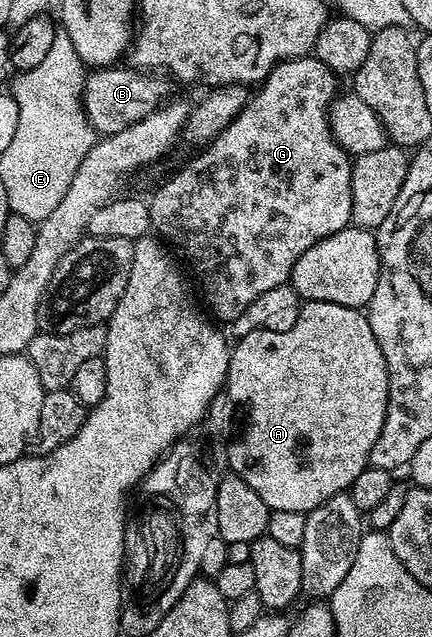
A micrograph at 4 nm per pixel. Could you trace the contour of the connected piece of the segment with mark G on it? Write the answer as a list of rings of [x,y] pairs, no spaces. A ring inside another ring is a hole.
[[[315,56],[292,58],[279,63],[269,73],[268,78],[250,93],[249,101],[245,103],[239,116],[235,116],[235,120],[231,120],[231,124],[227,124],[227,128],[223,128],[223,132],[219,132],[219,136],[215,136],[213,141],[197,152],[197,155],[174,178],[167,179],[154,192],[153,198],[148,199],[152,229],[170,247],[178,246],[185,253],[190,268],[197,273],[197,278],[201,281],[201,290],[205,293],[206,303],[204,302],[204,305],[206,307],[209,305],[225,321],[225,324],[232,323],[233,319],[241,315],[243,308],[247,308],[247,304],[259,300],[259,296],[263,296],[263,292],[271,292],[271,288],[286,285],[295,268],[295,260],[299,260],[299,256],[303,256],[303,252],[307,252],[307,248],[311,248],[311,244],[339,232],[343,227],[352,223],[351,172],[353,171],[353,158],[333,139],[329,119],[326,117],[329,113],[329,105],[333,103],[339,93],[337,82],[339,82],[338,75],[329,70],[327,64],[323,64]]]

